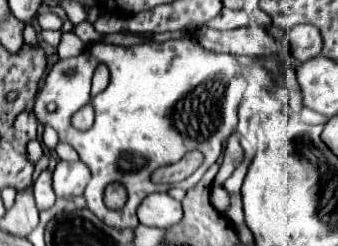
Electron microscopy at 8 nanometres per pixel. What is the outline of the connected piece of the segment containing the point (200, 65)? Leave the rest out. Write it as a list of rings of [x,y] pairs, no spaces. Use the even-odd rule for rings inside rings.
[[[169,39],[165,43],[143,43],[143,45],[131,45],[131,47],[123,47],[123,45],[105,45],[105,43],[95,43],[85,47],[85,51],[77,57],[71,59],[59,59],[45,75],[45,83],[43,87],[37,91],[35,95],[35,117],[41,125],[49,125],[57,131],[59,139],[63,139],[65,143],[69,143],[81,157],[81,161],[91,169],[91,183],[85,189],[85,199],[87,199],[87,207],[107,225],[117,227],[117,229],[125,229],[131,227],[135,229],[139,225],[137,221],[137,207],[139,203],[153,191],[167,191],[167,185],[155,185],[151,183],[151,173],[157,167],[165,167],[165,165],[173,165],[177,163],[187,151],[191,149],[199,149],[205,155],[203,165],[189,177],[183,179],[179,183],[181,189],[191,189],[207,171],[207,167],[211,167],[221,151],[223,151],[223,142],[227,137],[235,131],[237,127],[237,109],[245,91],[245,79],[241,75],[243,67],[239,65],[239,59],[233,55],[225,55],[225,53],[211,53],[207,49],[203,49],[199,43],[195,43],[193,39]],[[97,63],[105,63],[111,71],[111,81],[107,85],[105,91],[101,91],[99,95],[91,97],[91,77],[93,71],[97,67]],[[67,69],[75,69],[75,75],[65,75]],[[47,103],[55,103],[57,111],[55,113],[47,113],[45,105]],[[85,103],[91,103],[95,107],[95,123],[89,131],[79,131],[71,125],[71,117],[73,113],[83,107]],[[109,183],[123,183],[127,187],[129,199],[127,205],[119,211],[111,211],[105,207],[103,203],[103,189]]]

